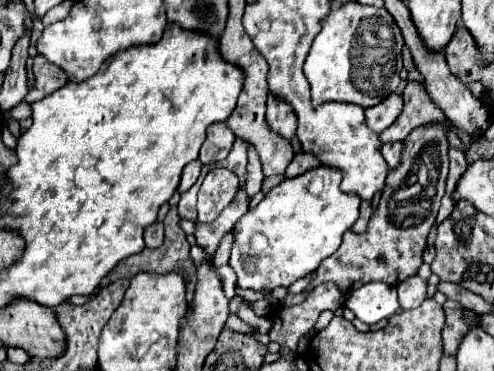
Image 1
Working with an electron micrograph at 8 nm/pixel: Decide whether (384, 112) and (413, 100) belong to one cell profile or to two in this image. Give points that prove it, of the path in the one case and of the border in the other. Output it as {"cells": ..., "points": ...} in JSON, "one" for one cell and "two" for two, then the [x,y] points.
{"cells":"two","points":[[379,134],[388,129],[401,114],[404,108],[404,98],[401,94]]}

